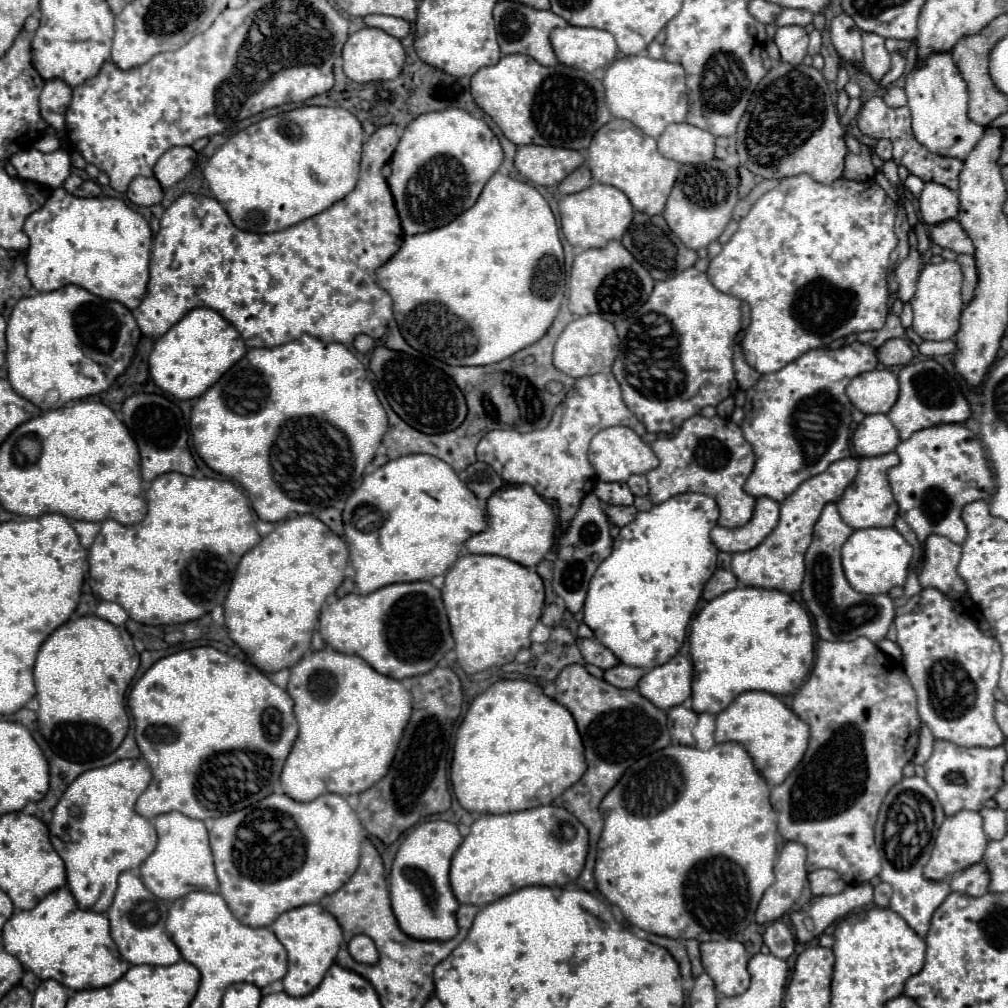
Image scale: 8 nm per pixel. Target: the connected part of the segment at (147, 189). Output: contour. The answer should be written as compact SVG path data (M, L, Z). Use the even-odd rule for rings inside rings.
M137 177L137 179L133 179L133 183L129 185L125 195L131 203L149 207L149 205L155 205L161 201L163 189L157 183L157 179L153 179L153 177Z

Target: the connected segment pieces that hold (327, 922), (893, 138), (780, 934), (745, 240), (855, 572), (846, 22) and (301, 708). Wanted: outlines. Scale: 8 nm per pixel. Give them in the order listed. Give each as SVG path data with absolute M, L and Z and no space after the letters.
M303 905L297 909L285 911L271 925L271 931L277 935L277 939L283 943L283 947L289 953L289 969L287 969L287 975L283 977L285 993L293 997L309 995L321 983L321 979L325 977L325 971L335 963L335 955L341 947L343 931L337 919L333 919L333 915L329 915L329 911L325 911L321 905Z
M871 97L861 107L861 111L857 115L857 125L859 125L861 133L865 133L873 139L889 139L893 143L893 161L901 163L911 175L923 179L925 183L933 181L933 183L941 183L941 185L949 187L951 191L957 191L957 175L963 167L963 161L955 159L955 157L935 155L929 149L925 149L921 143L917 143L917 139L911 131L911 113L907 107L891 109L885 105L885 101L881 97Z
M773 921L767 925L765 933L763 933L763 943L771 949L773 955L777 955L779 959L787 959L793 955L795 951L795 939L791 929L781 923L781 921Z
M795 175L795 177L783 179L775 189L765 193L761 199L757 199L757 203L751 207L747 217L743 217L739 221L737 233L723 245L721 253L711 259L709 269L707 269L709 281L719 291L723 291L727 295L733 295L737 299L743 299L751 307L751 323L749 323L749 327L745 331L745 339L743 339L743 355L745 355L745 361L755 371L759 371L759 373L779 371L789 361L797 359L799 355L803 355L809 349L829 345L835 339L847 337L853 331L857 331L857 333L861 333L861 331L877 331L877 329L881 329L885 325L887 299L889 299L889 289L887 289L889 255L897 247L897 237L895 237L895 231L893 231L895 213L897 213L897 205L893 203L893 199L875 181L871 181L871 185L869 185L869 183L849 181L849 179L837 179L831 185L823 185L823 183L817 183L811 175Z
M893 527L859 529L853 531L853 535L845 541L841 555L843 555L843 569L849 585L859 593L879 595L905 585L913 559L913 547Z
M841 13L833 17L831 21L831 41L837 49L837 53L847 61L847 63L857 63L863 59L861 51L861 29L849 19L849 15Z
M321 649L321 651L313 651L311 655L303 657L295 667L289 669L291 677L289 677L289 685L287 685L287 693L293 697L295 701L295 717L299 723L299 737L285 761L285 767L281 771L281 787L285 791L285 795L289 795L295 801L313 801L315 797L323 795L323 793L339 793L339 795L353 795L353 793L363 793L367 791L371 785L375 785L387 771L389 765L393 761L393 755L397 751L397 745L401 741L403 729L411 717L411 693L401 685L401 681L391 679L387 675L381 675L377 671L373 671L373 667L369 667L369 663L365 663L361 657L357 655L345 655L333 649Z

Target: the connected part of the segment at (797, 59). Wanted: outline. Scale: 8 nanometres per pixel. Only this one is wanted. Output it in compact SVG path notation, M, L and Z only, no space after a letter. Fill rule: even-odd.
M779 27L775 33L775 43L779 47L783 61L799 65L807 55L809 35L803 27Z

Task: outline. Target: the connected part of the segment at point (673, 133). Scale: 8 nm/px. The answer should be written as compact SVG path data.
M689 123L669 125L661 137L653 137L661 155L681 165L707 163L715 157L715 137Z

